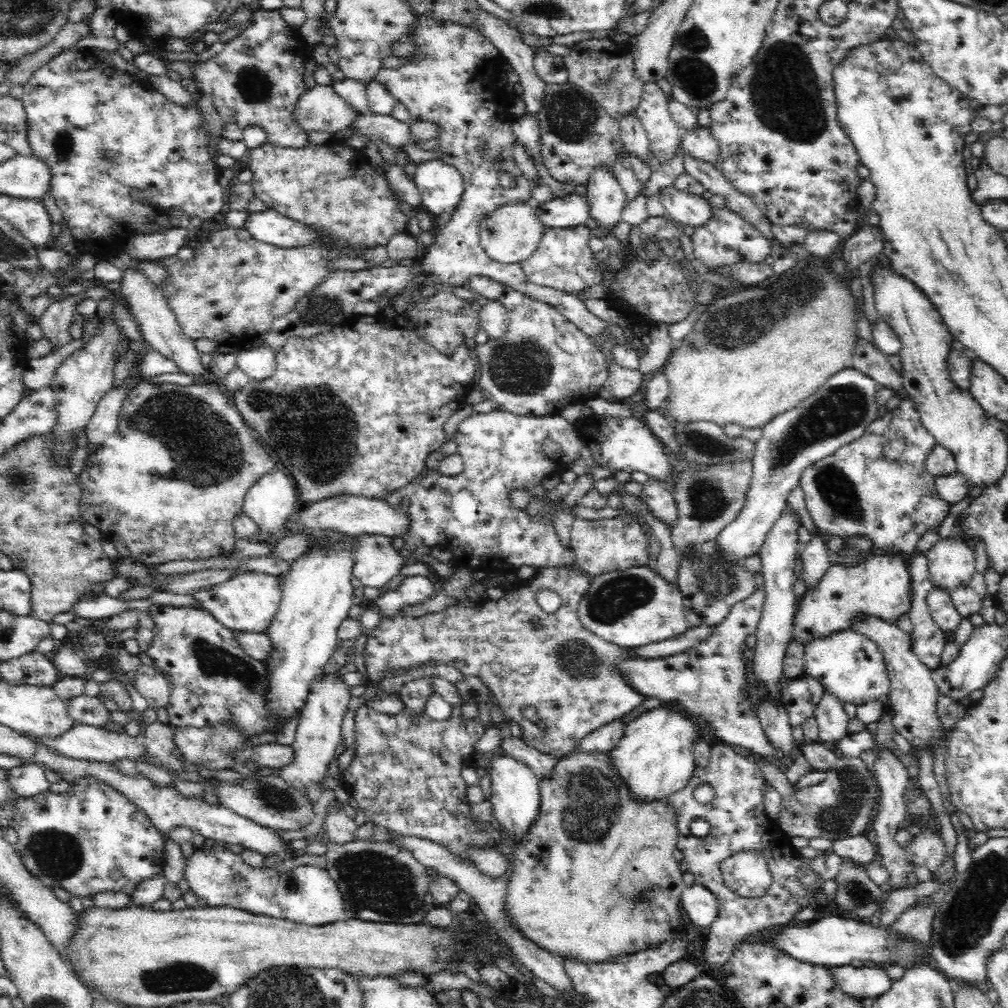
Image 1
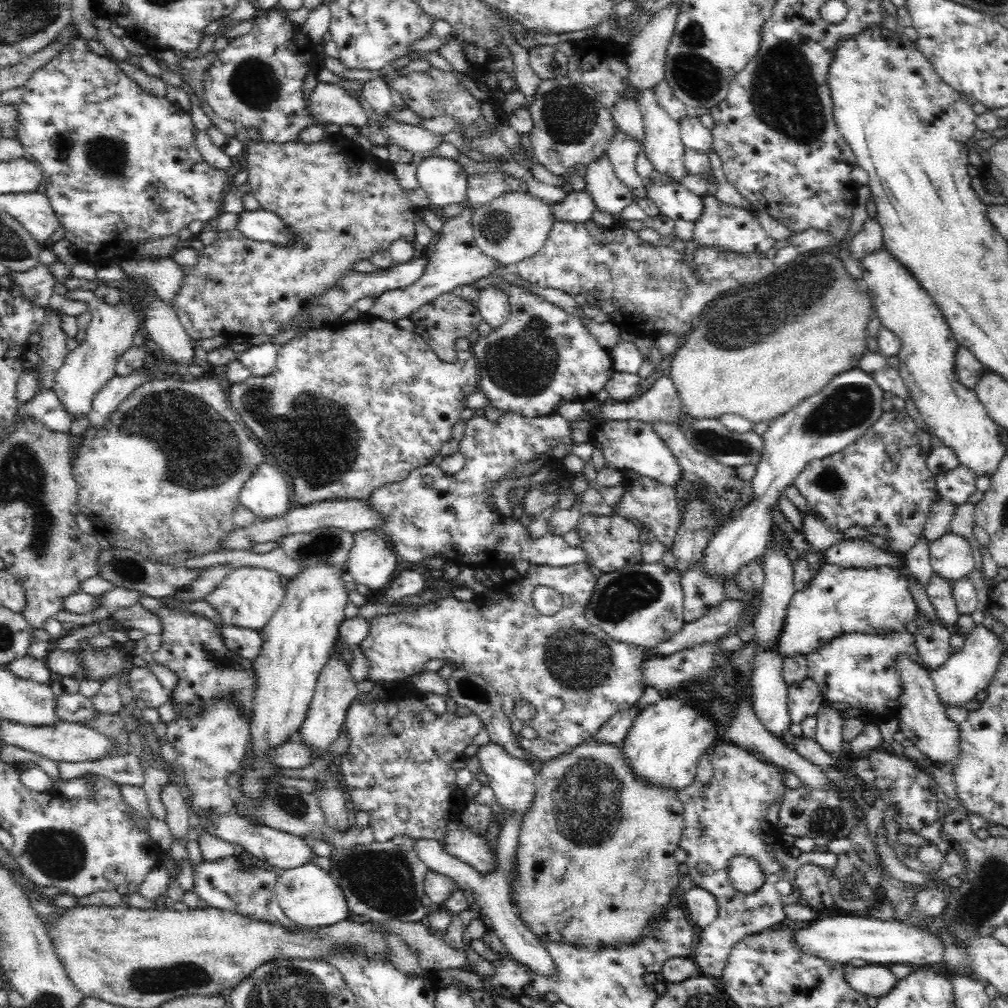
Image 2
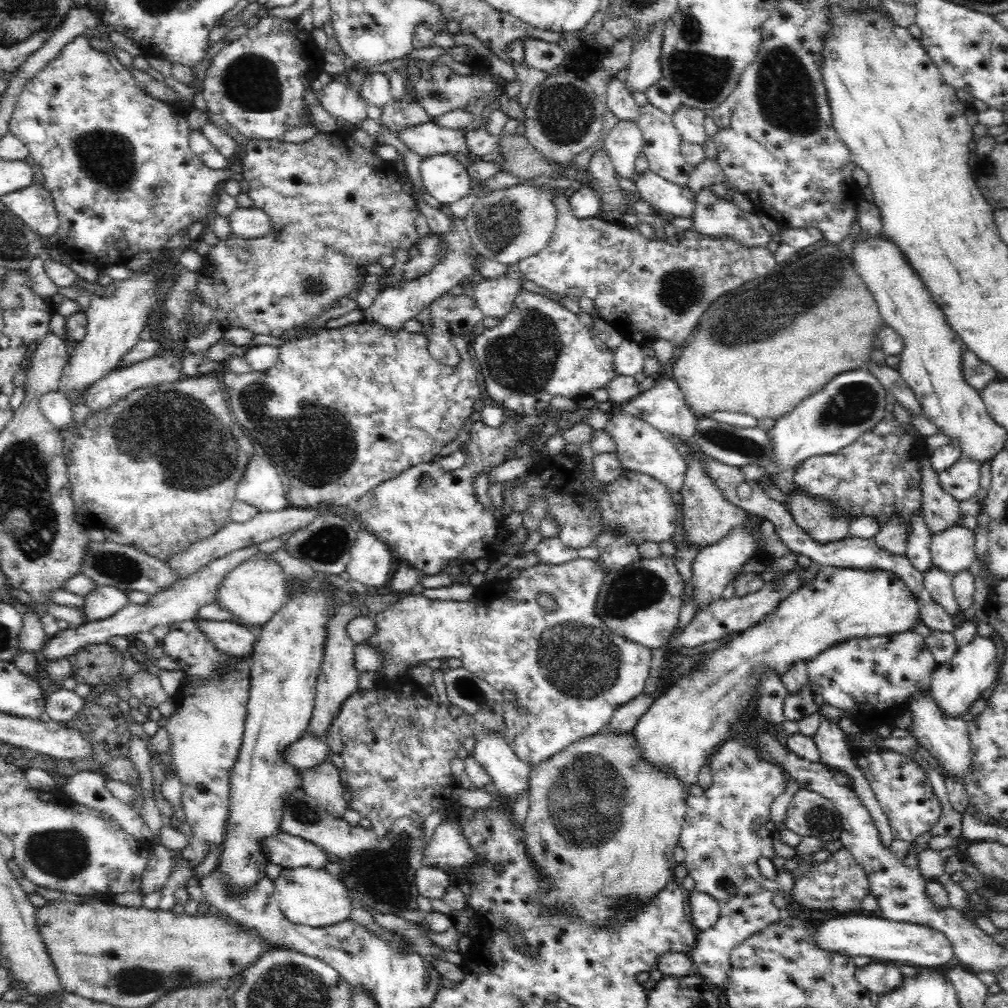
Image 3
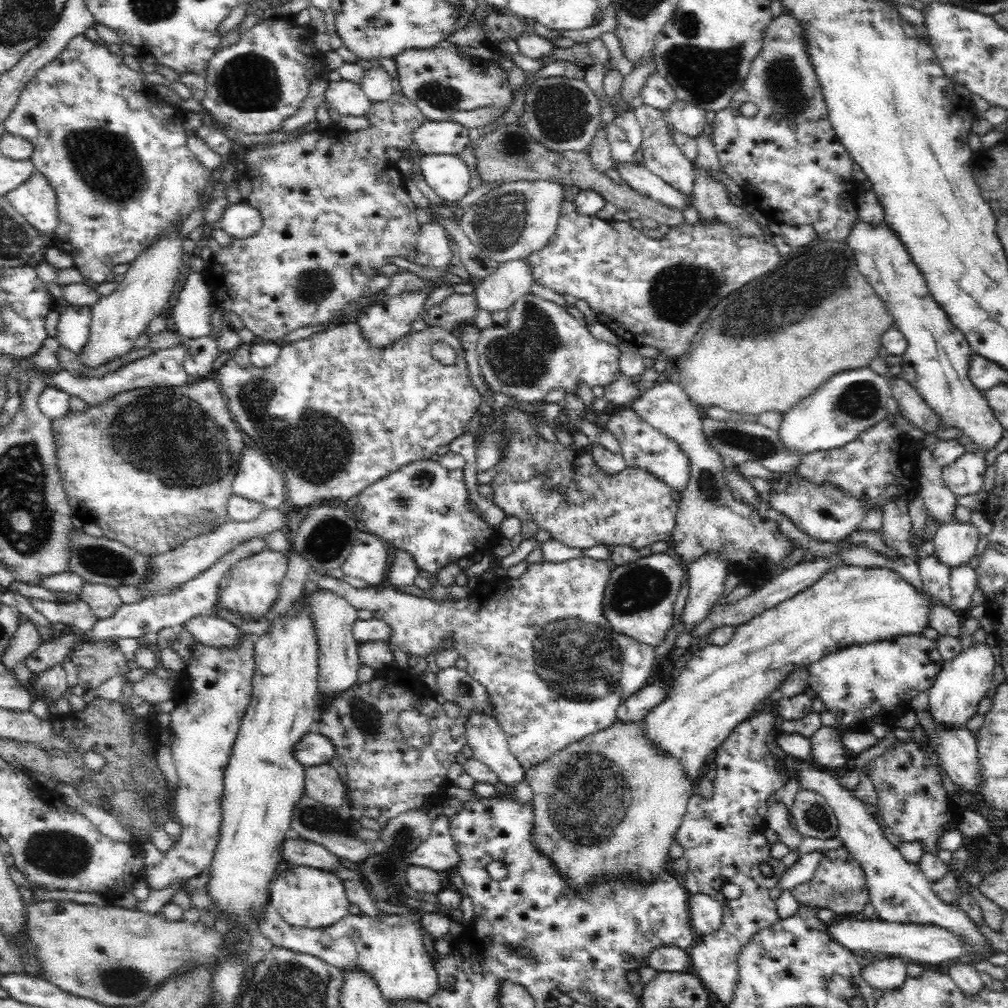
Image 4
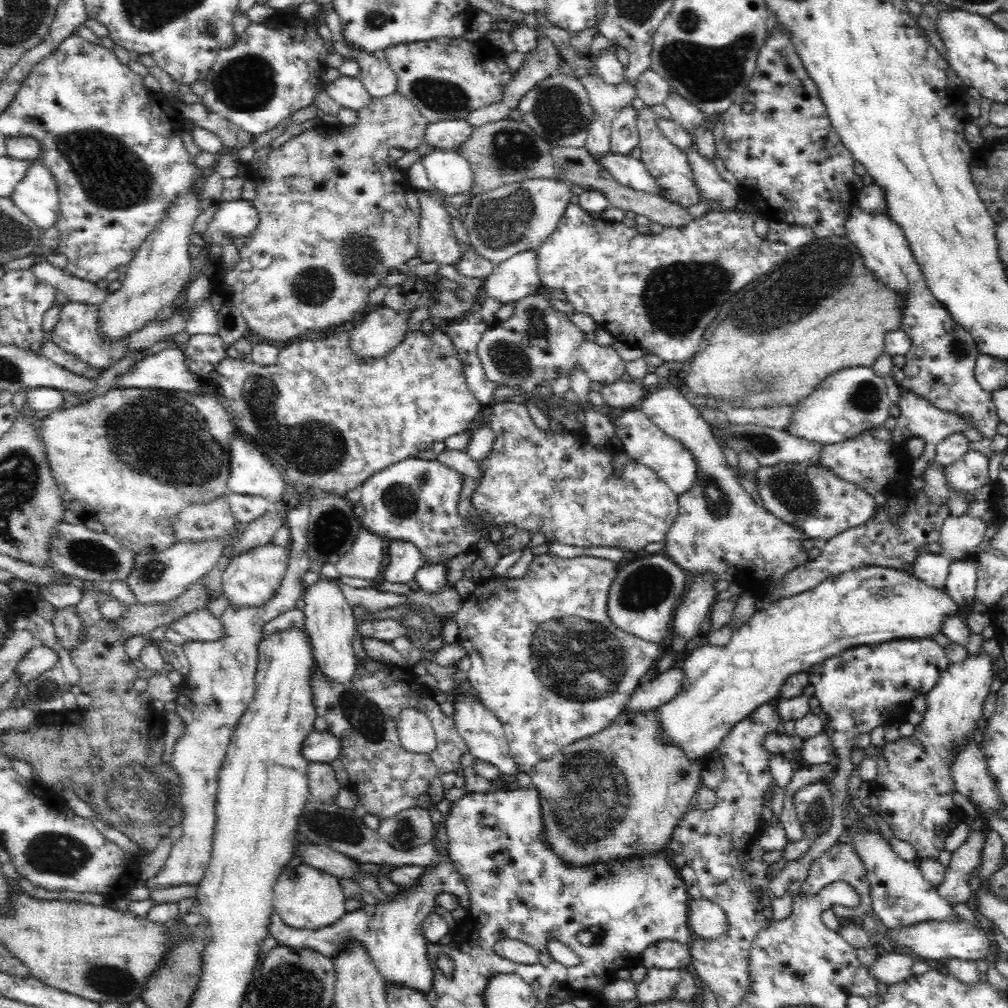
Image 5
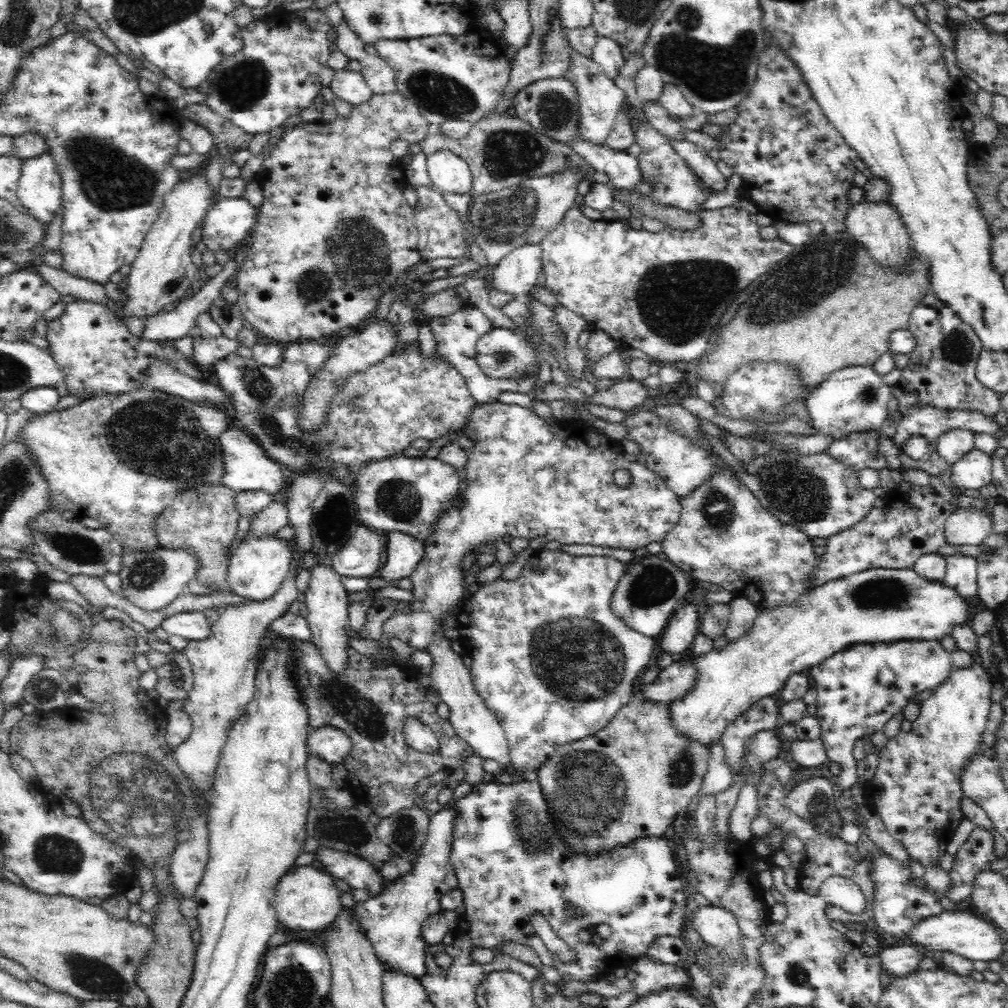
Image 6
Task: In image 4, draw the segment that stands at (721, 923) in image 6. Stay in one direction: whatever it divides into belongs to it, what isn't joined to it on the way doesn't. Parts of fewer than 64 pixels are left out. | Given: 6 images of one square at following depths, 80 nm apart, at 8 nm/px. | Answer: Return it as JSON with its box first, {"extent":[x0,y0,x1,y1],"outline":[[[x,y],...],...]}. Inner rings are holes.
{"extent":[687,893,723,934],"outline":[[[689,893],[687,903],[690,924],[700,934],[713,933],[721,925],[723,917],[721,904],[709,894]]]}

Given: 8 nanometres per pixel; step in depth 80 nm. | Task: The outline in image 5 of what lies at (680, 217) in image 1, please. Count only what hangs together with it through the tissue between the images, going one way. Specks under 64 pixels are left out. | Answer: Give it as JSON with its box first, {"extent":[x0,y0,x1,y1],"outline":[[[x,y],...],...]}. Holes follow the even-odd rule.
{"extent":[597,152,664,199],"outline":[[[611,152],[606,159],[602,159],[602,162],[599,160],[597,162],[622,186],[628,186],[634,190],[664,199],[664,189],[660,187],[660,183],[656,181],[654,175],[650,174],[641,160],[635,160],[629,155],[620,156]]]}

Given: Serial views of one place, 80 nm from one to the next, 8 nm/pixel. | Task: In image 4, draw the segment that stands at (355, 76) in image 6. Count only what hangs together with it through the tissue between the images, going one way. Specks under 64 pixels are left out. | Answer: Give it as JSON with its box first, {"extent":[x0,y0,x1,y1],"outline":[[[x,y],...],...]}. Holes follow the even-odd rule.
{"extent":[326,80,372,118],"outline":[[[346,80],[329,81],[326,103],[342,117],[352,118],[365,117],[372,106],[360,86]]]}

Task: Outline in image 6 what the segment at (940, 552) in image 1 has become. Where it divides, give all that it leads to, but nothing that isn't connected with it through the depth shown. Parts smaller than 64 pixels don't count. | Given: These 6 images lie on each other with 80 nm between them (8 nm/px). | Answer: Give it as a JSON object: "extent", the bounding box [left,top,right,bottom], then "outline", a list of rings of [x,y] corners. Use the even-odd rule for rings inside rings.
{"extent":[944,509,992,546],"outline":[[[957,509],[946,519],[944,538],[948,546],[980,546],[992,534],[990,510]]]}

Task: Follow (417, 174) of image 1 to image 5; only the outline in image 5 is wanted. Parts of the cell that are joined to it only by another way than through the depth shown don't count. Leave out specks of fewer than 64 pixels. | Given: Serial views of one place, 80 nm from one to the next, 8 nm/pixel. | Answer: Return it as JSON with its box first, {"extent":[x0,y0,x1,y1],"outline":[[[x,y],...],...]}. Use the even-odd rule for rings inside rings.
{"extent":[422,151,473,196],"outline":[[[432,151],[422,157],[430,184],[444,196],[460,196],[471,190],[473,172],[470,163],[458,152]]]}

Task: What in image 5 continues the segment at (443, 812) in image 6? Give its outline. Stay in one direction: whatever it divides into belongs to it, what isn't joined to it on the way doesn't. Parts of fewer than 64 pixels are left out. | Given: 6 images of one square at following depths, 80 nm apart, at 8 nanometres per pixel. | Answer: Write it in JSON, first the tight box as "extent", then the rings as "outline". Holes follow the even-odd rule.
{"extent":[267,826,470,994],"outline":[[[445,826],[434,830],[434,838],[437,838],[438,849],[442,851],[442,860],[438,866],[426,868],[426,874],[416,888],[402,889],[392,901],[361,904],[358,909],[344,914],[332,926],[318,930],[292,928],[272,910],[267,924],[267,933],[278,942],[278,946],[286,946],[292,950],[311,950],[332,961],[348,948],[348,942],[355,942],[367,952],[367,958],[375,966],[386,989],[391,986],[391,988],[407,988],[413,992],[428,994],[434,984],[434,971],[427,957],[428,942],[423,933],[422,922],[434,911],[435,898],[440,893],[452,893],[459,899],[459,906],[464,910],[470,910],[468,889],[465,888],[464,881],[452,861],[445,858],[448,855],[446,847],[448,836]]]}

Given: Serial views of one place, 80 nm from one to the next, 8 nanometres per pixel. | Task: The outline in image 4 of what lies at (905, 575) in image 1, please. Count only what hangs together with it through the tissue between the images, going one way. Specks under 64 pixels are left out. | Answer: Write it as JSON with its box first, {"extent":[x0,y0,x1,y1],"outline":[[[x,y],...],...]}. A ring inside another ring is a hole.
{"extent":[639,565,930,784],"outline":[[[843,565],[830,568],[810,588],[741,625],[728,643],[722,646],[709,644],[697,650],[677,679],[673,680],[666,698],[639,722],[641,731],[658,753],[675,758],[685,777],[696,784],[706,758],[733,733],[736,726],[771,698],[774,690],[795,668],[807,668],[826,653],[857,643],[908,634],[922,635],[923,630],[930,626],[927,605],[928,601],[894,571]]]}

